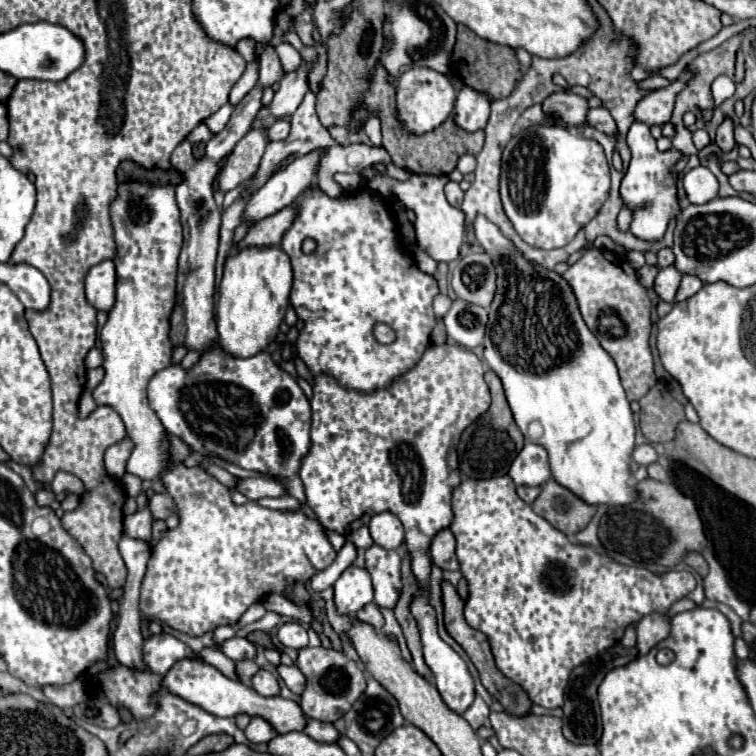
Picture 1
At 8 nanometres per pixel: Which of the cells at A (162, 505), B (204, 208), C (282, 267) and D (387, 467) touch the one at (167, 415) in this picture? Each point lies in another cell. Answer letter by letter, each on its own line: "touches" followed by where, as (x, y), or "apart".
A: apart
B: touches (209, 350)
C: touches (235, 356)
D: touches (305, 454)

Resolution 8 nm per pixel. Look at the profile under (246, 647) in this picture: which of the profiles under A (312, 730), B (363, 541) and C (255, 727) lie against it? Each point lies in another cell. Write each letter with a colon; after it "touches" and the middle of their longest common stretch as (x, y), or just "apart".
A: apart
B: apart
C: apart

